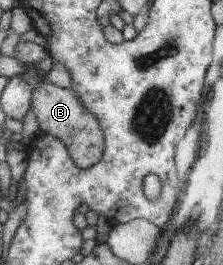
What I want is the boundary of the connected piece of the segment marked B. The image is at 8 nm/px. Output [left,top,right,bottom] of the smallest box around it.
[31,77,105,169]

